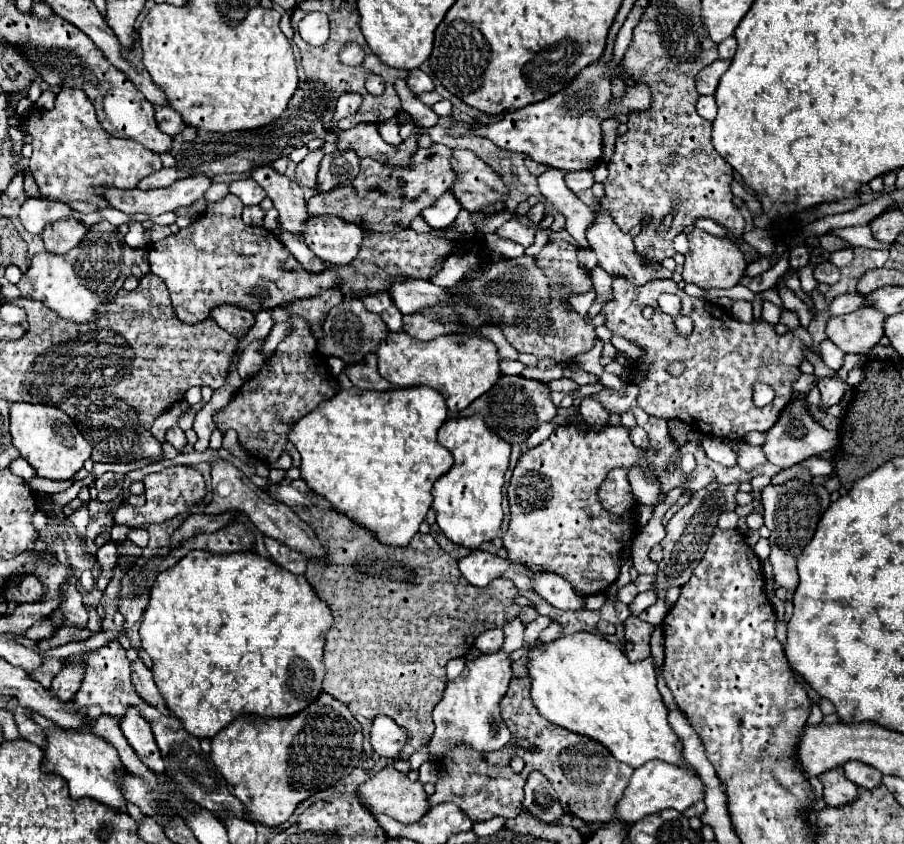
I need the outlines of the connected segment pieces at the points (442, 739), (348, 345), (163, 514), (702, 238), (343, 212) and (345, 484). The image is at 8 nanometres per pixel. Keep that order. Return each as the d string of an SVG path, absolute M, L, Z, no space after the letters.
M502 651L466 661L462 675L454 681L448 681L442 701L434 707L432 717L436 731L428 745L432 761L440 761L442 755L450 753L450 749L456 749L462 743L470 745L474 751L492 753L510 741L510 729L502 723L500 715L500 699L504 697L510 679L510 661Z
M344 297L344 301L330 309L330 315L324 321L324 351L326 355L340 357L346 363L358 363L366 353L374 353L380 345L380 341L388 335L386 323L380 319L380 315L370 313L360 297Z
M172 465L158 473L147 475L144 480L146 503L142 507L114 507L112 517L118 525L128 527L140 527L140 525L152 525L152 523L164 523L180 513L190 511L194 505L198 505L206 497L206 483L200 471L188 467L188 465Z
M694 227L688 233L688 241L690 241L690 251L686 253L686 263L682 271L682 277L686 283L698 285L700 289L730 289L744 277L744 271L746 271L744 253L728 239L714 237Z
M432 143L426 149L420 147L410 159L410 167L402 169L382 165L382 161L374 161L372 157L362 157L358 177L354 177L350 185L334 187L330 193L316 193L308 201L308 213L336 215L344 221L356 223L362 231L402 231L414 217L422 213L422 209L434 205L438 197L452 189L456 173L450 165L450 157L452 149L440 143Z
M424 385L390 391L362 389L360 395L358 387L352 387L348 391L338 391L330 401L322 401L318 409L302 417L290 431L288 439L302 455L302 479L318 495L326 497L350 519L368 527L382 543L402 547L418 533L418 527L432 505L434 481L454 463L450 451L436 441L436 433L446 419L448 409L436 389Z

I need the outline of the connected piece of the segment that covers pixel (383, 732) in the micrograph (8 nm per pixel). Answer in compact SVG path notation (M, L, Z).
M378 715L372 723L370 741L372 741L376 755L398 759L402 753L402 747L408 741L408 733L394 719L386 715Z

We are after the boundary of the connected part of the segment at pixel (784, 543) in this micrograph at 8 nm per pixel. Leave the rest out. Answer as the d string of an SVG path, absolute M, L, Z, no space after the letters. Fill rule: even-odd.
M798 479L786 481L784 485L768 485L762 491L762 503L764 503L764 525L770 529L770 563L772 563L772 575L778 587L784 587L786 591L794 593L798 587L798 569L796 559L804 551L804 547L810 543L816 525L822 517L822 513L830 505L830 493L822 485L802 483Z

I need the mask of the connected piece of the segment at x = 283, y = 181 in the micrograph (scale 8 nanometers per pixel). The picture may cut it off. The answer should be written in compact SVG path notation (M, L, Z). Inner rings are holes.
M260 165L258 169L252 169L252 179L260 183L268 197L274 201L274 207L280 211L282 229L300 235L302 223L308 217L302 185L292 177L278 173L270 165Z

